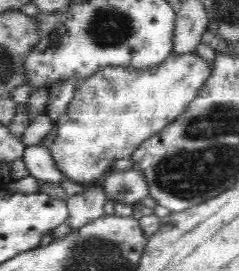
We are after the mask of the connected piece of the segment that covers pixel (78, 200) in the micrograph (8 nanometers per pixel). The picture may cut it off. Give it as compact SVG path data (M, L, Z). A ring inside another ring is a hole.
M101 177L101 179L82 186L81 189L68 196L68 220L72 229L77 229L88 221L105 215L103 205L107 201L107 196L104 192L104 181L104 177Z

